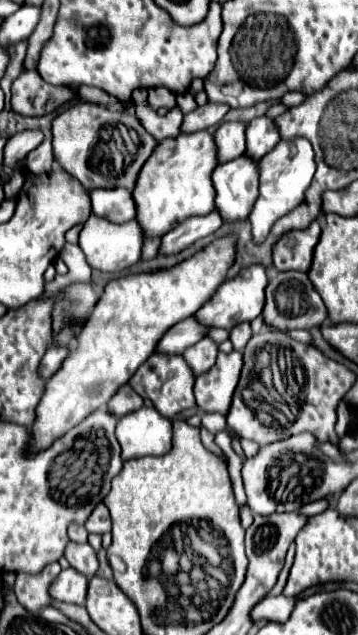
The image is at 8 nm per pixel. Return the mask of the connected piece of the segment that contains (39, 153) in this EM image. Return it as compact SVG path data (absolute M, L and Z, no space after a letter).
M47 137L39 147L27 155L26 159L29 160L31 173L49 173L54 161L52 138Z

